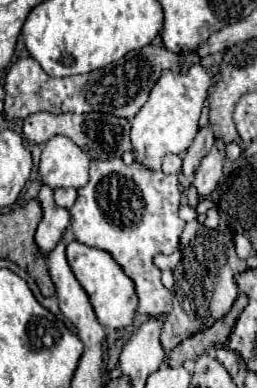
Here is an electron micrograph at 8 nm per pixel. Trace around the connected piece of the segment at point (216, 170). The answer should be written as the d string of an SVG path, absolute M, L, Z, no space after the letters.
M215 140L213 150L203 158L201 166L195 172L193 186L197 188L199 200L205 200L211 196L211 192L217 188L219 178L223 174L223 160L225 160L225 142Z

